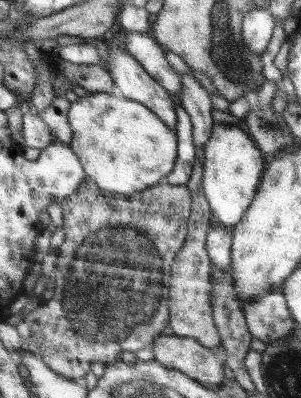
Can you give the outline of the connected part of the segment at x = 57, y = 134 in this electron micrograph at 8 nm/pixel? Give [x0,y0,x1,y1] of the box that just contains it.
[38,96,74,144]

